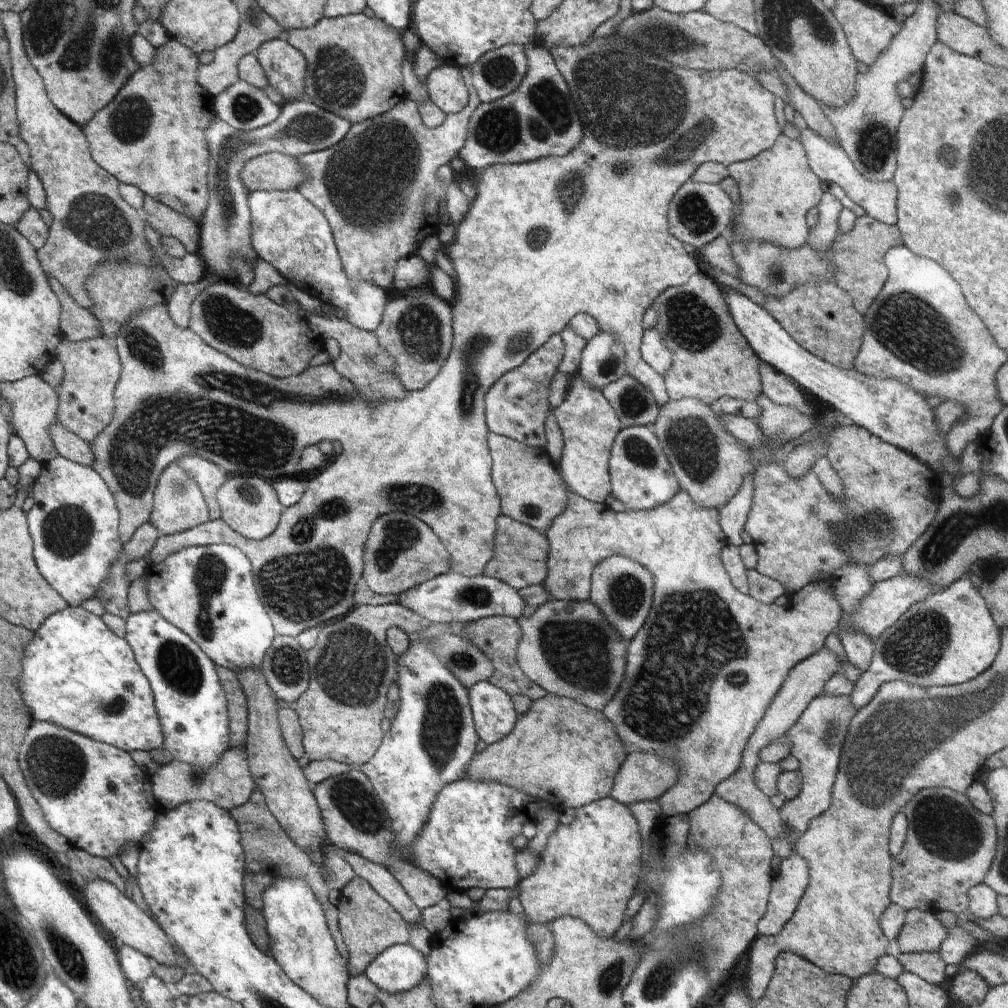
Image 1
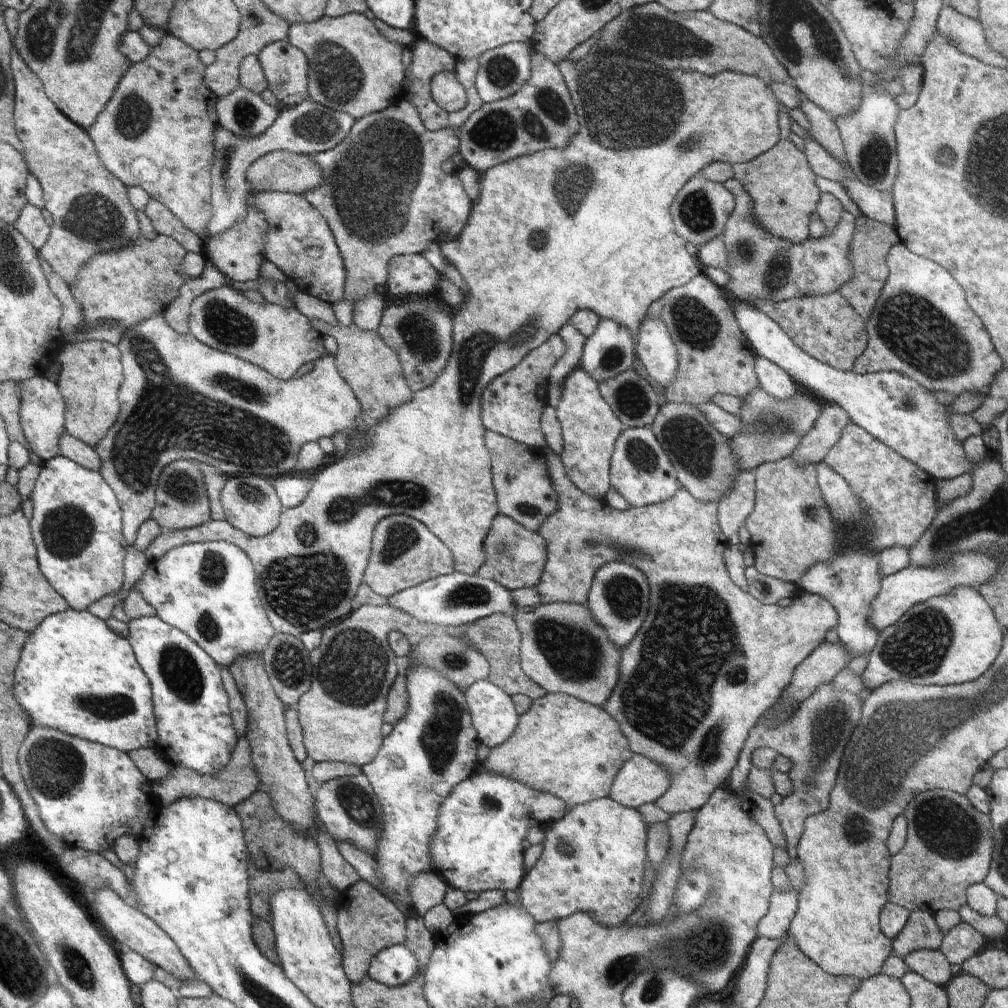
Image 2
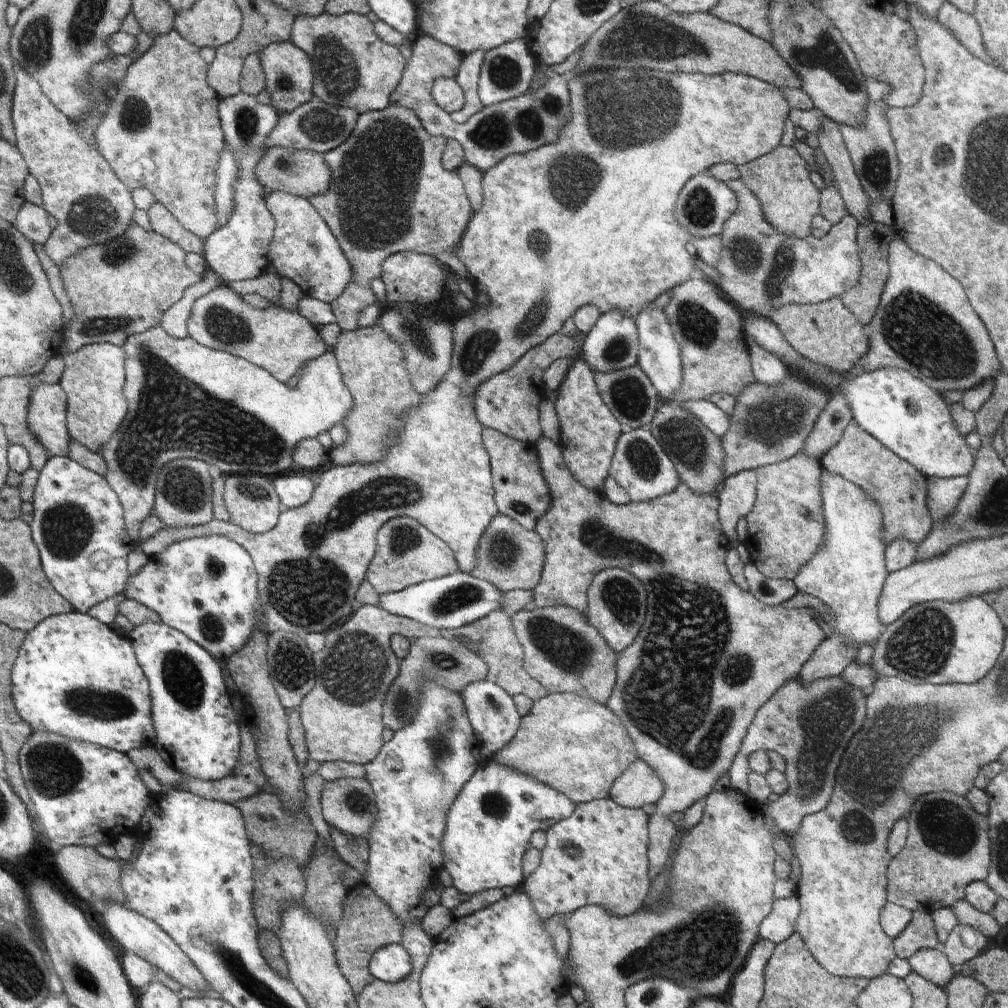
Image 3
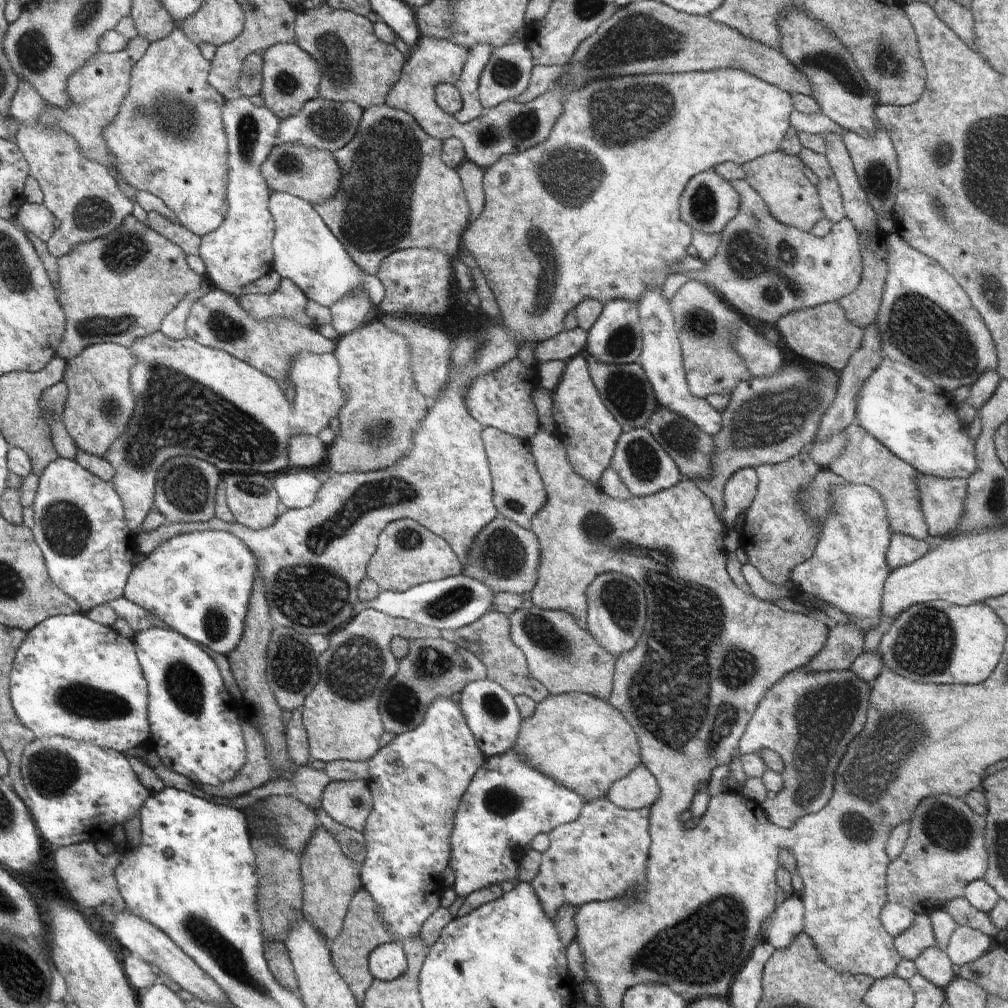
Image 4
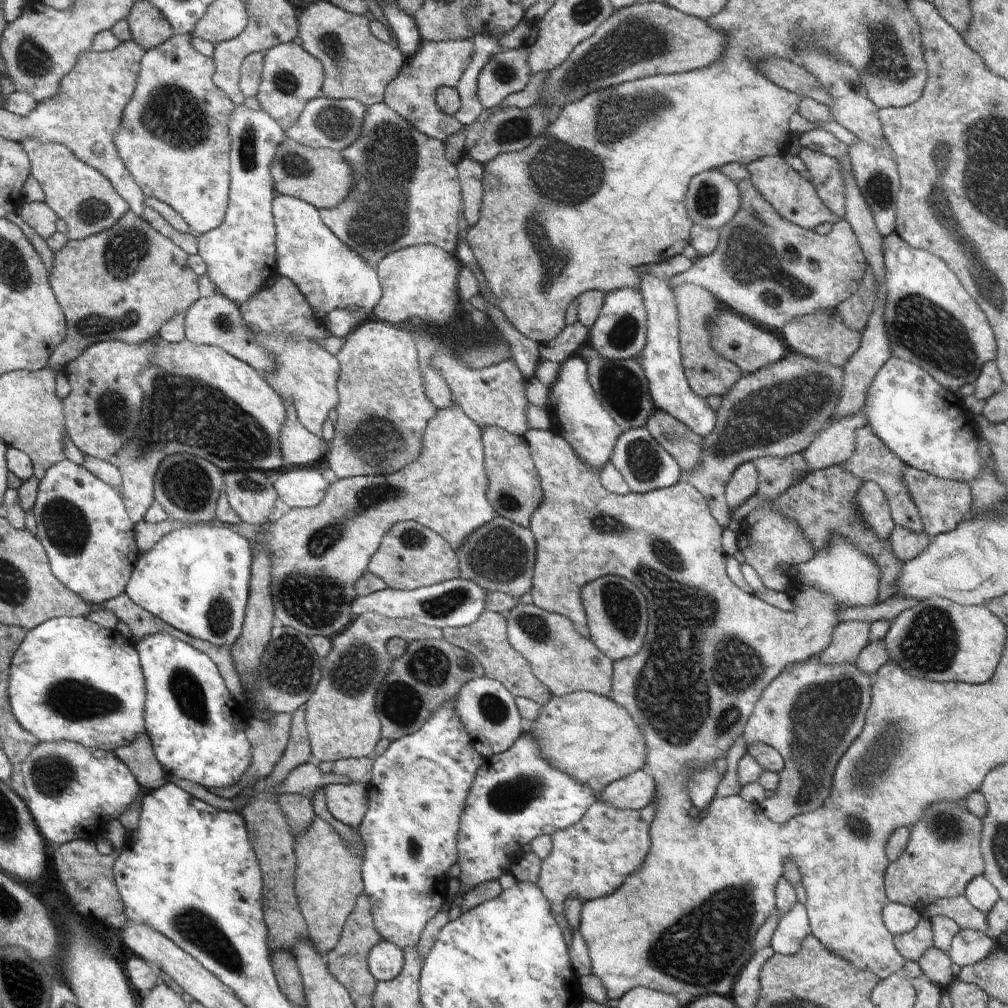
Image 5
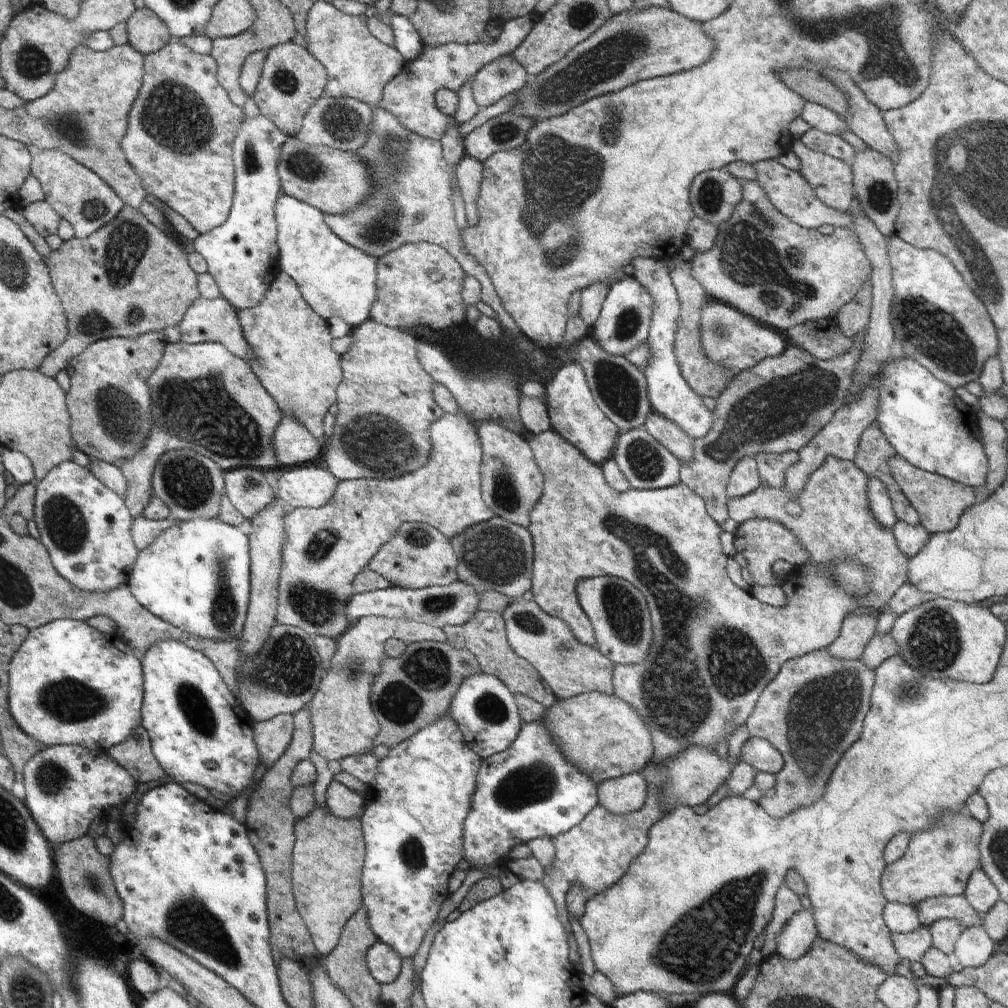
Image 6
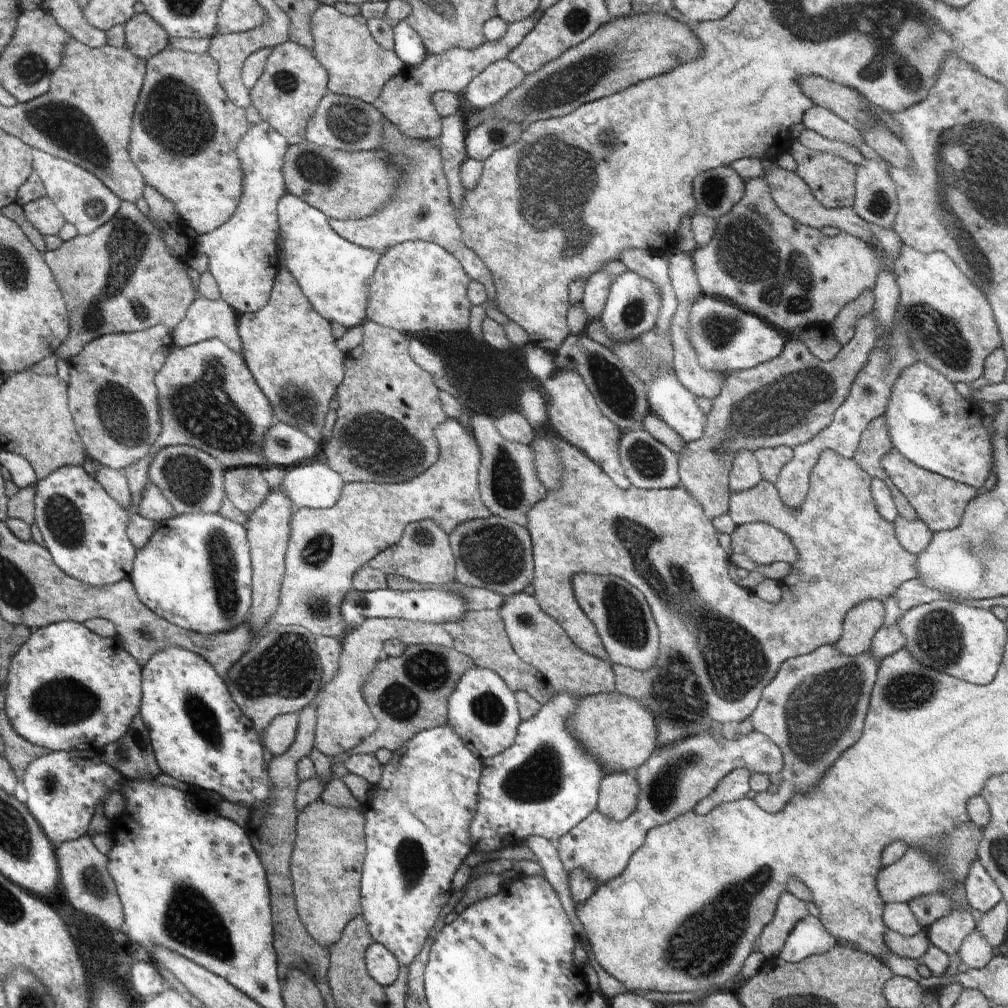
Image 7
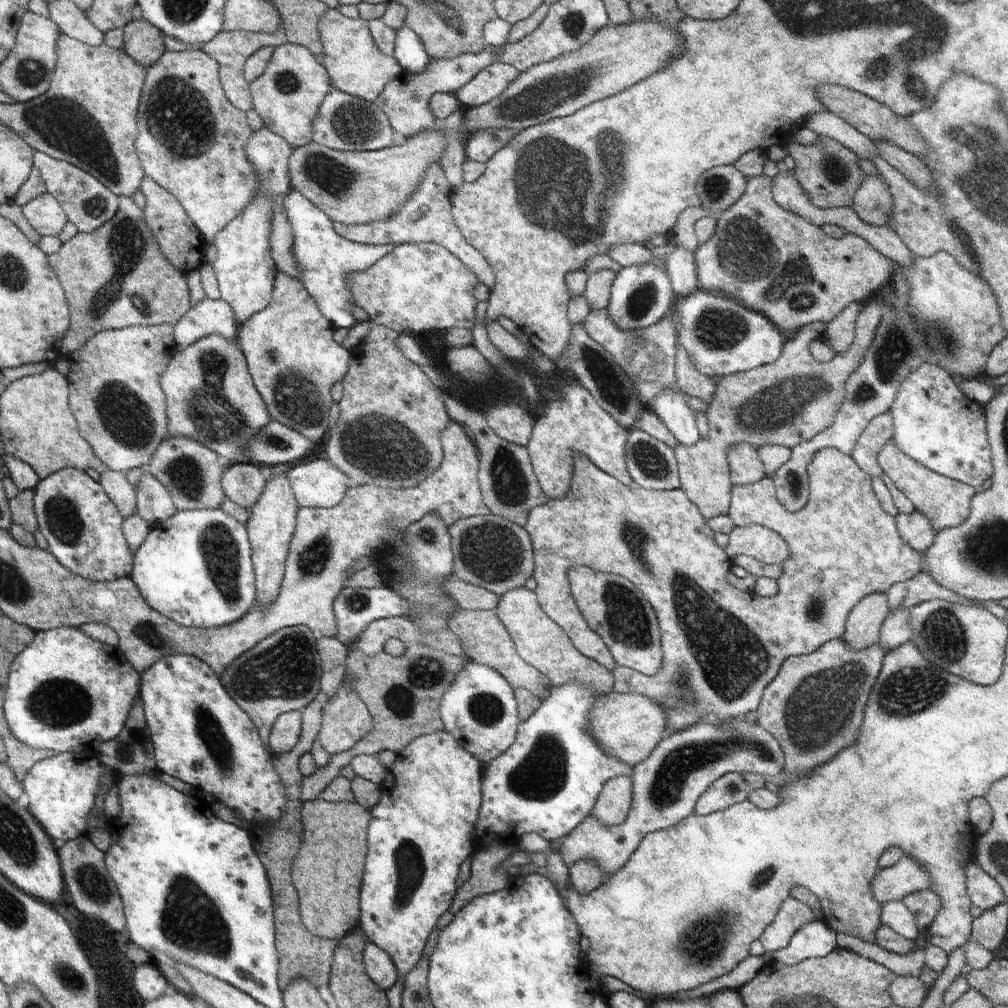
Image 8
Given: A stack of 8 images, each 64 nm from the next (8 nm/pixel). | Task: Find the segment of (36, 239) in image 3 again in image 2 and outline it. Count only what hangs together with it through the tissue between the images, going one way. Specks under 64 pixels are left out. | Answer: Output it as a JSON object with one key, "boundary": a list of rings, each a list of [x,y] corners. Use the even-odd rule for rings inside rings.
{"boundary":[[[28,202],[13,227],[38,251],[46,244],[51,231],[51,226],[44,221],[40,209]]]}

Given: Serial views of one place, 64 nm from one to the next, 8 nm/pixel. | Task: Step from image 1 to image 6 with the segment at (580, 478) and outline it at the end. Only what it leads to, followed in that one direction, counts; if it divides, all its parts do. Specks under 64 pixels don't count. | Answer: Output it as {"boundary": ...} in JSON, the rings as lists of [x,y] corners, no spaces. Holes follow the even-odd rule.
{"boundary":[[[577,363],[557,366],[550,378],[543,383],[545,386],[543,401],[547,406],[553,432],[572,444],[590,462],[599,465],[611,488],[620,493],[628,492],[631,489],[630,483],[613,459],[619,430],[596,405],[583,369]]]}

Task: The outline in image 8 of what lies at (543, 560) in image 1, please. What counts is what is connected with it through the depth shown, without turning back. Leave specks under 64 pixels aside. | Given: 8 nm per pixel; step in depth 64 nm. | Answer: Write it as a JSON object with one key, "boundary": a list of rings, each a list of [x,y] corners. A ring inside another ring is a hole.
{"boundary":[[[474,516],[448,526],[454,556],[454,578],[497,596],[525,586],[535,570],[530,536],[523,527],[500,516]]]}

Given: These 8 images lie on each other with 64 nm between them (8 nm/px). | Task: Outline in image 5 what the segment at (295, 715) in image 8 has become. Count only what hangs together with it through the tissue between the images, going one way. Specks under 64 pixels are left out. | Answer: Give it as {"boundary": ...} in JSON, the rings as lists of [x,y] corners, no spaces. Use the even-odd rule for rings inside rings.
{"boundary":[[[277,713],[272,720],[264,722],[254,717],[246,719],[244,734],[252,748],[252,764],[248,766],[246,774],[228,788],[208,788],[212,794],[225,799],[230,799],[242,794],[244,788],[250,785],[252,780],[258,782],[266,778],[280,761],[286,744],[290,740],[291,715]]]}

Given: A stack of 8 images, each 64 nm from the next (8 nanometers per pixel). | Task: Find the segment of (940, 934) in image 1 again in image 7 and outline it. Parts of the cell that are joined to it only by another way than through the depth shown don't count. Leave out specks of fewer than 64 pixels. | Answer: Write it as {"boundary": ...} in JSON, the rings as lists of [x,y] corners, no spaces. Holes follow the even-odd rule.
{"boundary":[[[891,929],[884,930],[884,942],[896,956],[900,958],[910,958],[919,961],[926,954],[930,943],[928,932],[920,930],[914,936],[901,936],[898,932]]]}

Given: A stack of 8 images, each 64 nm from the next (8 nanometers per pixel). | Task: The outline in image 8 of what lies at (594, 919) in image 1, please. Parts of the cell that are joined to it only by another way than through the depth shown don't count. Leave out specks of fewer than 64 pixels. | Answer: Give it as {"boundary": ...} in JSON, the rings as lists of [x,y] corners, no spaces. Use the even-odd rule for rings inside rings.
{"boundary":[[[745,716],[722,720],[718,726],[708,724],[706,719],[694,724],[692,728],[680,730],[680,732],[669,733],[654,748],[654,751],[644,762],[633,767],[631,775],[632,784],[632,806],[627,820],[623,824],[606,826],[600,824],[594,816],[587,817],[580,822],[568,836],[562,838],[560,854],[567,866],[575,864],[578,860],[592,860],[601,870],[605,877],[616,874],[628,862],[629,857],[639,848],[640,842],[649,833],[663,830],[684,820],[694,814],[696,802],[716,780],[729,773],[760,774],[761,776],[776,776],[784,770],[784,752],[776,738],[760,728],[756,722],[746,722]]]}

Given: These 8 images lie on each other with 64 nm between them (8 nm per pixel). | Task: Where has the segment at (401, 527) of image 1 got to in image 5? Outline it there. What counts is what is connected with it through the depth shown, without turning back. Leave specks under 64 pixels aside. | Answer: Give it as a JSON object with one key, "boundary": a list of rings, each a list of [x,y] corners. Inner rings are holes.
{"boundary":[[[401,521],[388,528],[380,547],[368,564],[368,572],[380,578],[386,589],[410,591],[460,577],[460,562],[454,549],[436,532],[415,521]]]}

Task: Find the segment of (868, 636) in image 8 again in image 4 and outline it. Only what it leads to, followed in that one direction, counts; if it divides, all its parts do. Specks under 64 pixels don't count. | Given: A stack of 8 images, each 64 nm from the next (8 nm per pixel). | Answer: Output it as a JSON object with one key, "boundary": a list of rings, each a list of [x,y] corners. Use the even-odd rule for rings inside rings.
{"boundary":[[[832,624],[827,642],[806,667],[814,672],[850,669],[854,660],[864,651],[863,640],[863,632],[856,625]]]}

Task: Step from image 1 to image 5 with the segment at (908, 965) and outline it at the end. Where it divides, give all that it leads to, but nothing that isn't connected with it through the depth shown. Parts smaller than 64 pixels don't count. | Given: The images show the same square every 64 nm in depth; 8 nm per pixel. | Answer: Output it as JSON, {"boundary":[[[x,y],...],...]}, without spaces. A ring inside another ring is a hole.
{"boundary":[[[933,947],[926,950],[917,964],[920,966],[923,975],[942,990],[948,989],[950,984],[956,980],[951,969],[953,963],[948,954],[938,948]]]}

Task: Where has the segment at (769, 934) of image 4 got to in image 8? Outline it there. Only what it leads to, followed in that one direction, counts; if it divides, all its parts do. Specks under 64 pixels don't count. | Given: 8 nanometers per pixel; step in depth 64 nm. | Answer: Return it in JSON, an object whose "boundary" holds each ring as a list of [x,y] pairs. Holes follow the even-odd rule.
{"boundary":[[[812,920],[804,924],[792,938],[787,948],[784,948],[773,955],[762,956],[766,961],[780,962],[785,966],[799,964],[811,957],[827,956],[832,950],[836,950],[837,934],[834,933],[823,921]]]}

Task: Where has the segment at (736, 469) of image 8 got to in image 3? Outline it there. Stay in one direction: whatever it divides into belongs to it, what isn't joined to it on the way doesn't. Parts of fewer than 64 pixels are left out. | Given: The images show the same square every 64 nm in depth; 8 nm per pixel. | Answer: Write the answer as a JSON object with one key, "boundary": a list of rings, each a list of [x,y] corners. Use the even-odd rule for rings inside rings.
{"boundary":[[[743,470],[726,477],[717,496],[717,513],[726,541],[737,538],[736,523],[752,509],[757,495],[757,476],[753,470]]]}

